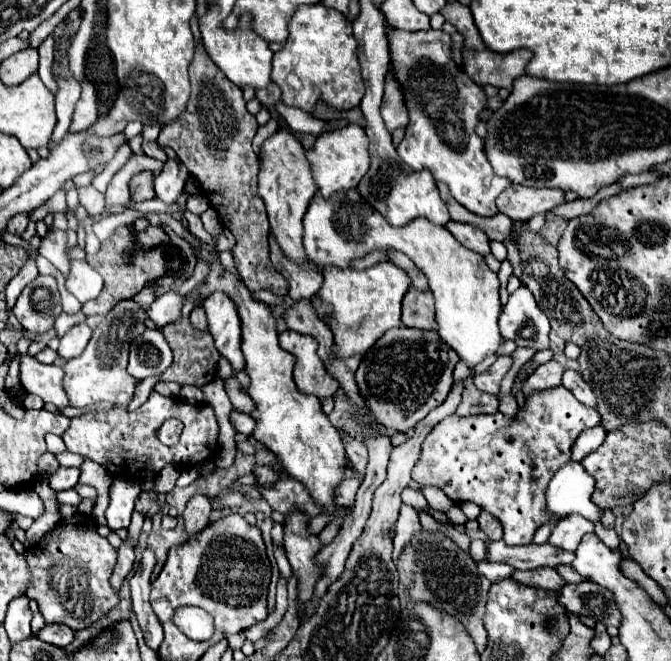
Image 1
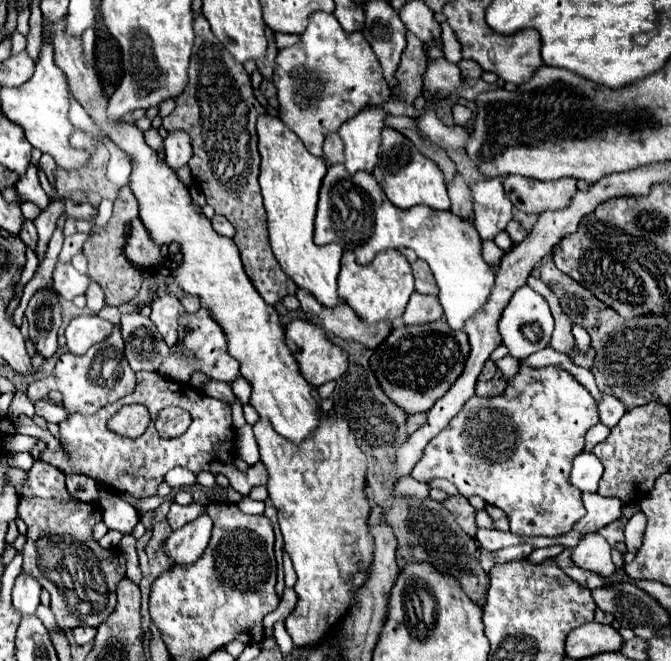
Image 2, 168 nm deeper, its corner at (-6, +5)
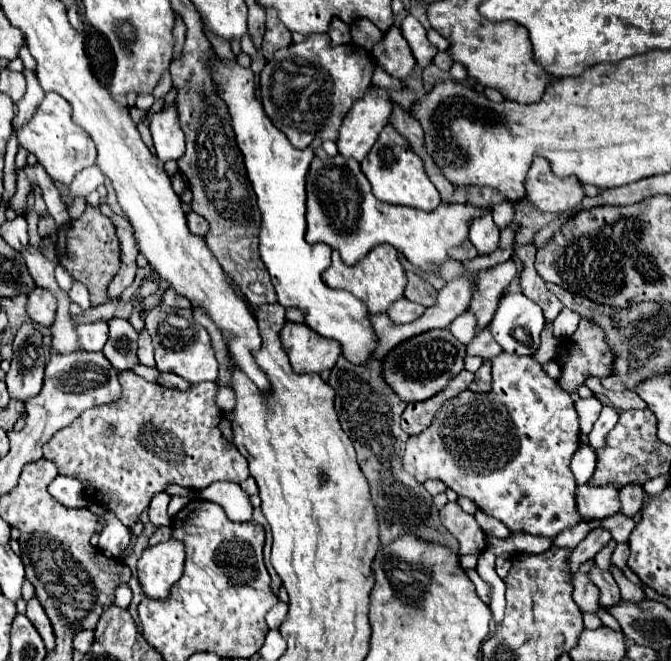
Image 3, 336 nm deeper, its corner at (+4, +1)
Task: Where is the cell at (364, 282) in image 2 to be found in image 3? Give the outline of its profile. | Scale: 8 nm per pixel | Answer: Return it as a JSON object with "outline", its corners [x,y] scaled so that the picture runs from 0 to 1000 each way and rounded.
{"outline":[[[568,369],[559,372],[544,390],[538,390],[532,399],[517,402],[511,399],[508,387],[502,381],[496,381],[496,399],[478,415],[481,427],[490,436],[508,436],[523,442],[526,448],[532,448],[535,454],[541,454],[550,466],[553,475],[565,475],[565,472],[577,472],[580,460],[586,460],[589,454],[601,451],[601,439],[607,430],[607,418],[604,418],[604,405],[598,402],[595,390],[592,390],[592,378],[583,369]]]}

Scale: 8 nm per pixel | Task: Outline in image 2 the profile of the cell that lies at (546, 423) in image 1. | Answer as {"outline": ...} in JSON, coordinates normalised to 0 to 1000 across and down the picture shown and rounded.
{"outline":[[[776,554],[747,599],[699,602],[666,648],[636,672],[613,720],[624,729],[663,723],[681,735],[687,750],[717,750],[726,762],[747,769],[759,781],[762,805],[770,811],[833,811],[848,805],[872,775],[866,744],[848,732],[848,714],[857,690],[869,684],[872,654],[890,638],[887,602],[845,560],[830,554]]]}

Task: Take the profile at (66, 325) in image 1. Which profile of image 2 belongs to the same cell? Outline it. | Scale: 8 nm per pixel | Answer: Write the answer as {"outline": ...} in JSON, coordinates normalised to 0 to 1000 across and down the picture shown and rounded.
{"outline":[[[136,427],[136,433],[133,433],[133,439],[130,439],[127,448],[130,448],[130,466],[139,475],[145,475],[156,463],[156,457],[154,457],[154,439],[142,427]]]}

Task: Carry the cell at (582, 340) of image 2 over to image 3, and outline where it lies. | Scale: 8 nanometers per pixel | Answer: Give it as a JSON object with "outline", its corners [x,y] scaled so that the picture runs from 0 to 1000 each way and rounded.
{"outline":[[[839,466],[839,469],[833,472],[833,478],[827,481],[827,487],[824,487],[827,511],[845,514],[845,511],[860,499],[863,484],[866,484],[866,478],[860,478],[860,472],[854,472],[854,469],[848,469],[848,466]]]}

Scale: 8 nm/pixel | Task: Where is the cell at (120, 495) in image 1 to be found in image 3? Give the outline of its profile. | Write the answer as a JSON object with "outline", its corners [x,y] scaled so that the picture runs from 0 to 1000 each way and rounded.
{"outline":[[[159,775],[156,778],[156,796],[154,796],[145,829],[159,844],[177,844],[186,835],[186,829],[192,826],[192,817],[195,817],[192,799],[186,799],[168,775]]]}

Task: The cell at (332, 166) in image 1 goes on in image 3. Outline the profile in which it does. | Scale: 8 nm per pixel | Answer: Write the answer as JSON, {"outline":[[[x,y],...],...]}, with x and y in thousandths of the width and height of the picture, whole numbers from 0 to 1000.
{"outline":[[[550,133],[511,179],[502,209],[505,230],[514,239],[538,245],[562,215],[565,200],[577,191],[583,163],[586,154],[574,133]]]}

